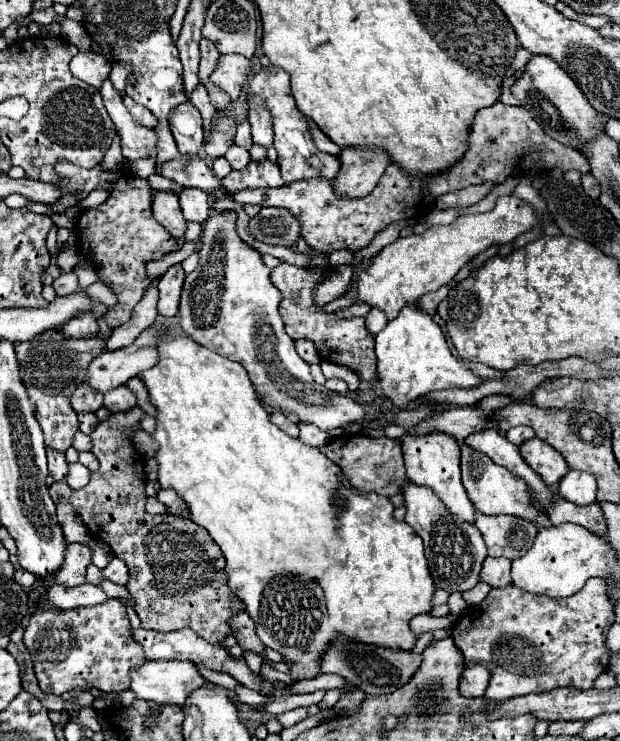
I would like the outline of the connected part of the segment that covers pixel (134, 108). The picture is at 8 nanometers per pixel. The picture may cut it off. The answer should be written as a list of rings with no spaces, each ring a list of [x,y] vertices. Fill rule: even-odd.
[[[123,95],[123,103],[125,103],[127,111],[133,115],[133,119],[135,119],[139,125],[143,125],[143,127],[147,127],[147,129],[153,129],[153,127],[157,125],[157,119],[153,117],[153,113],[151,113],[149,109],[145,109],[143,105],[139,105],[137,101],[133,101],[131,97]]]

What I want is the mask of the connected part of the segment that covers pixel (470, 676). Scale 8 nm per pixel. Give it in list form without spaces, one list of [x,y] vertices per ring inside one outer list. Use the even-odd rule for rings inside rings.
[[[483,665],[469,667],[461,673],[459,691],[463,697],[481,697],[489,683],[489,671]]]

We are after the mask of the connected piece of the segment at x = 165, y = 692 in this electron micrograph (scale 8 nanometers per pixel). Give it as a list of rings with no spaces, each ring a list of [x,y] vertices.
[[[145,661],[129,669],[129,689],[137,699],[183,705],[187,695],[203,685],[191,661]]]

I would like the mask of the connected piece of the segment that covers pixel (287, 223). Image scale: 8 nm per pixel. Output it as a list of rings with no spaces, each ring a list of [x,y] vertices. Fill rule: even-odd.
[[[263,207],[259,215],[249,221],[249,233],[255,239],[263,239],[263,243],[267,245],[291,247],[293,243],[297,243],[301,229],[299,221],[287,209]]]

